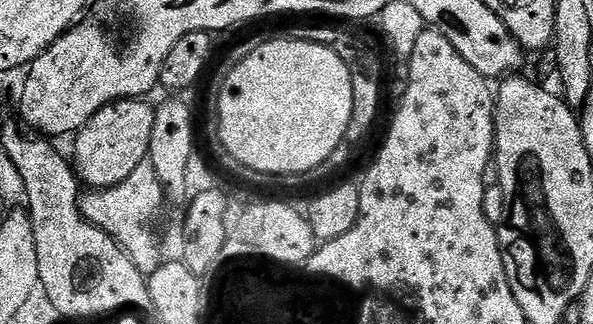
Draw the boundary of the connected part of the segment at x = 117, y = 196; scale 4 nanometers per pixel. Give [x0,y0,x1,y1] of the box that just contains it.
[80,160,166,278]

